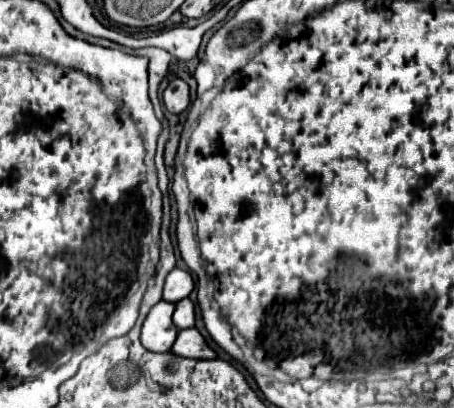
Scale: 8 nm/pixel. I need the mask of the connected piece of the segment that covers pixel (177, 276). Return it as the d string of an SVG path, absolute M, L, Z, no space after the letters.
M171 269L165 277L163 285L163 299L169 303L177 303L179 299L185 299L193 291L193 279L183 269Z

